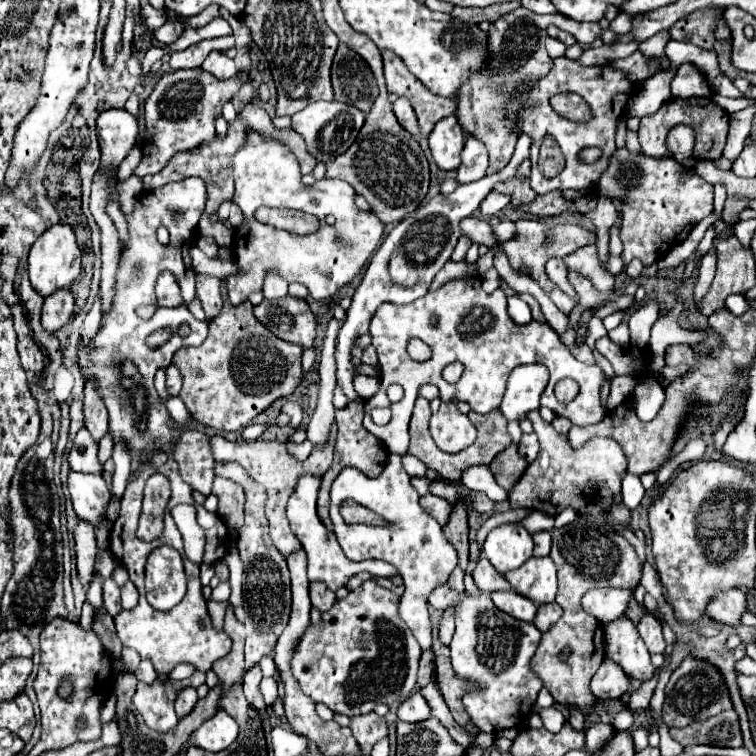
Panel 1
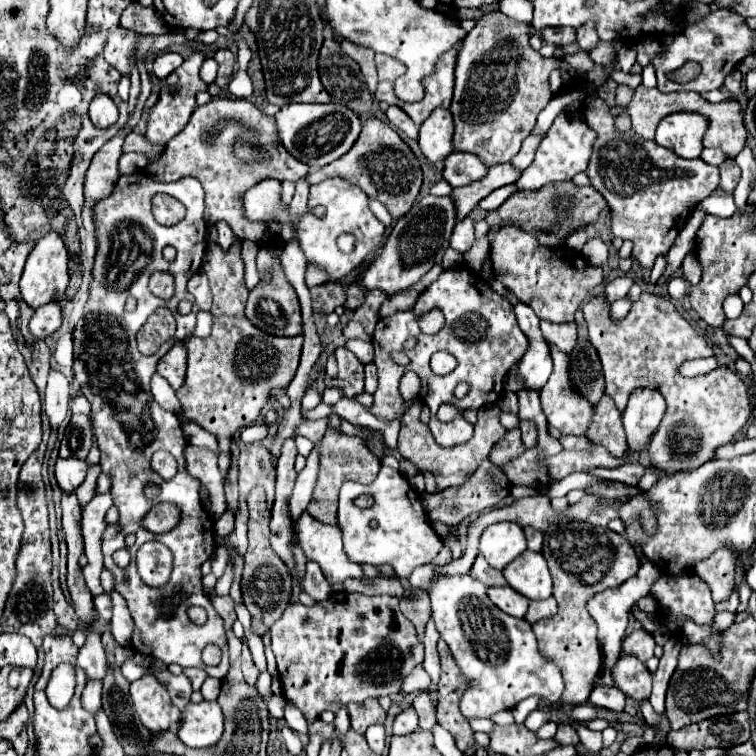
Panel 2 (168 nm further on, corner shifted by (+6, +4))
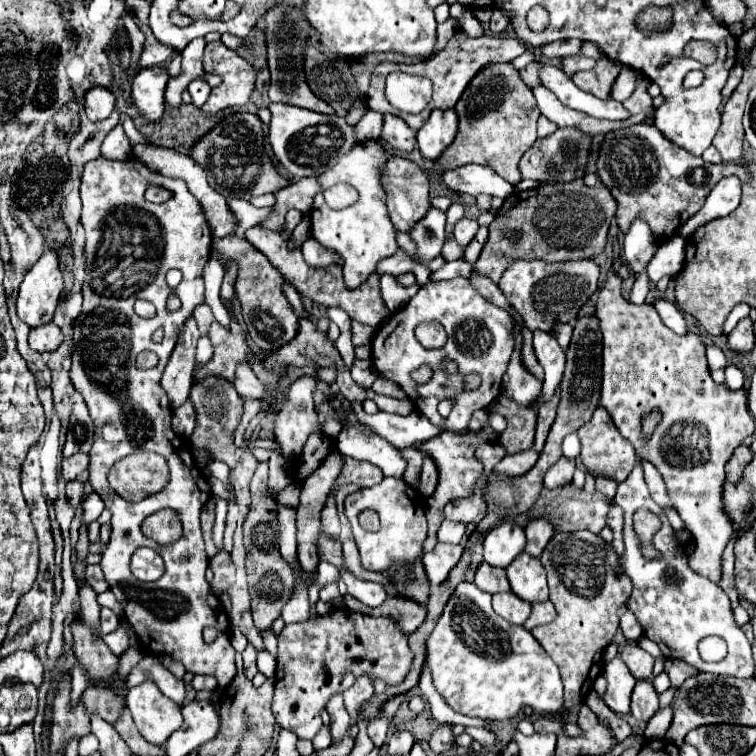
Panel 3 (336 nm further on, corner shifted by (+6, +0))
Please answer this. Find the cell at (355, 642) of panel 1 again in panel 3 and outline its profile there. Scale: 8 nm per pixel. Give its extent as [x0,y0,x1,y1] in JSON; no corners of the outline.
[272,606,414,738]

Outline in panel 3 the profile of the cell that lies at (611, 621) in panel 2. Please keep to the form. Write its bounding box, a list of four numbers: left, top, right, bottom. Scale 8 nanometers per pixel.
[602,656,636,714]

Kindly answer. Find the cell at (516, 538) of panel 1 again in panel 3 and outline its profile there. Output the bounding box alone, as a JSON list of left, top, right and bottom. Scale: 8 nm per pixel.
[484,522,526,568]

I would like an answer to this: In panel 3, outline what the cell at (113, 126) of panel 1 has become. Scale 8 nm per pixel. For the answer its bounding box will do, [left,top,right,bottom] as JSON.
[86,86,114,122]

